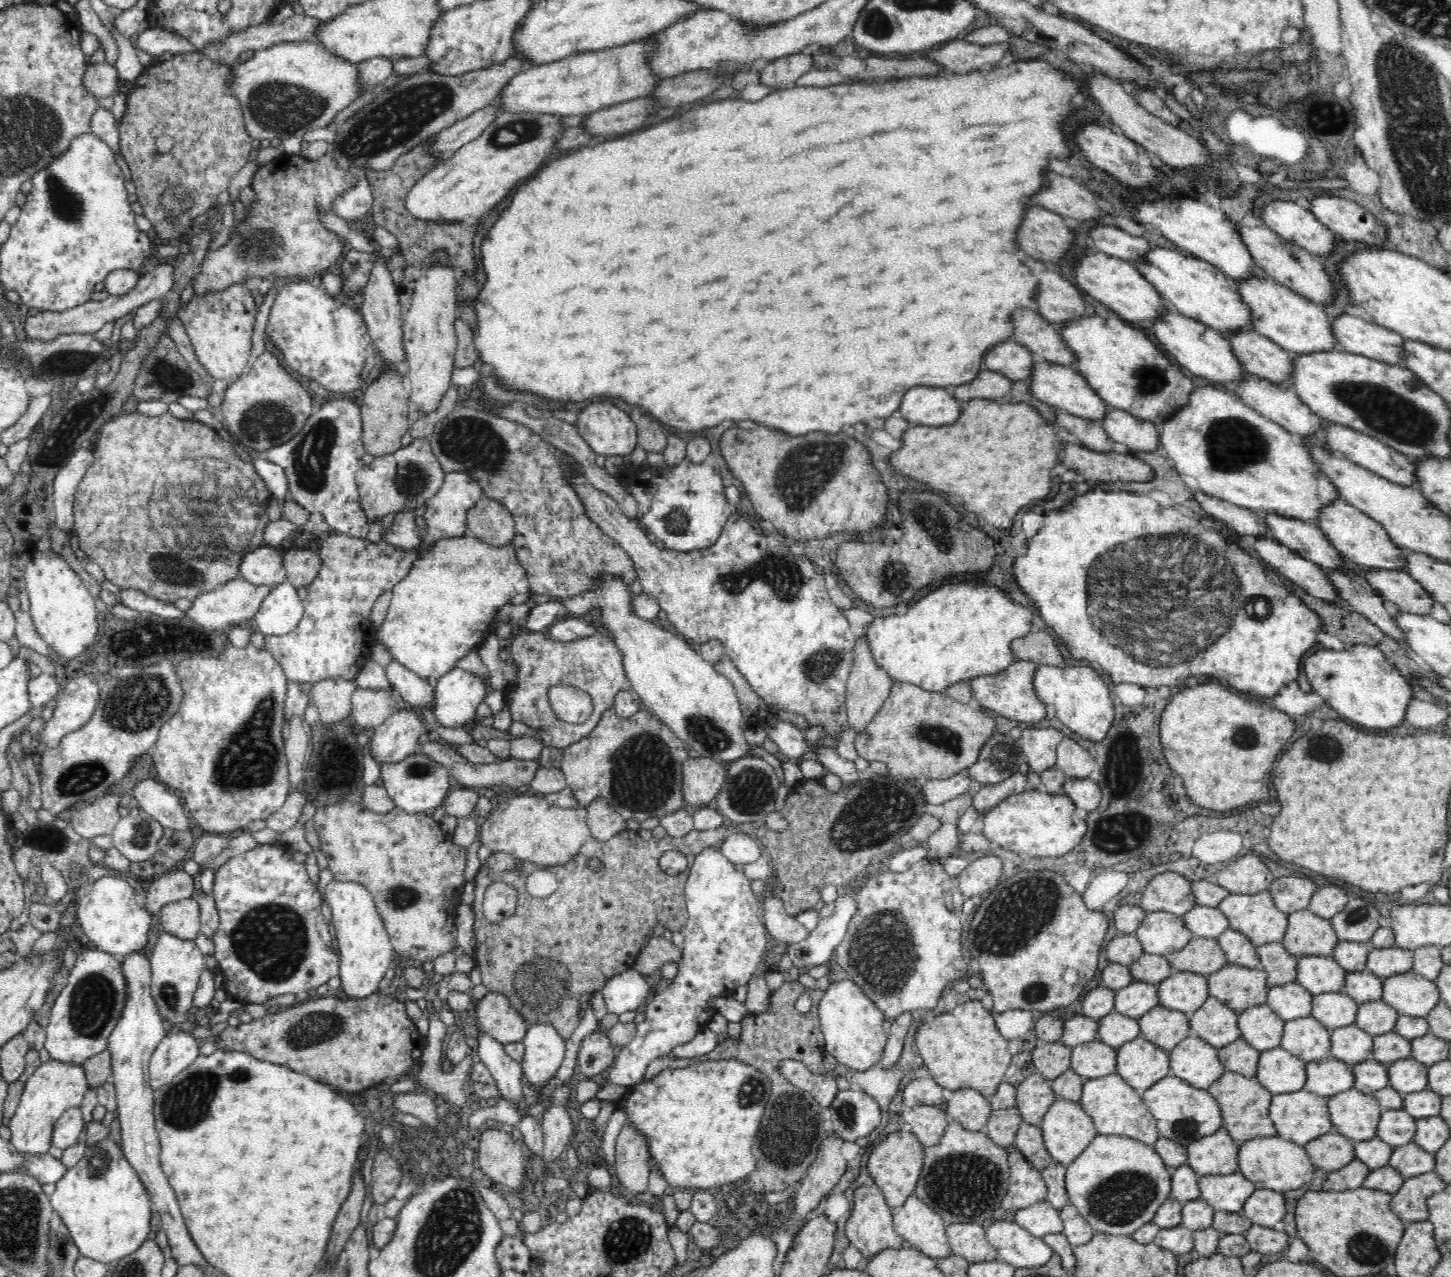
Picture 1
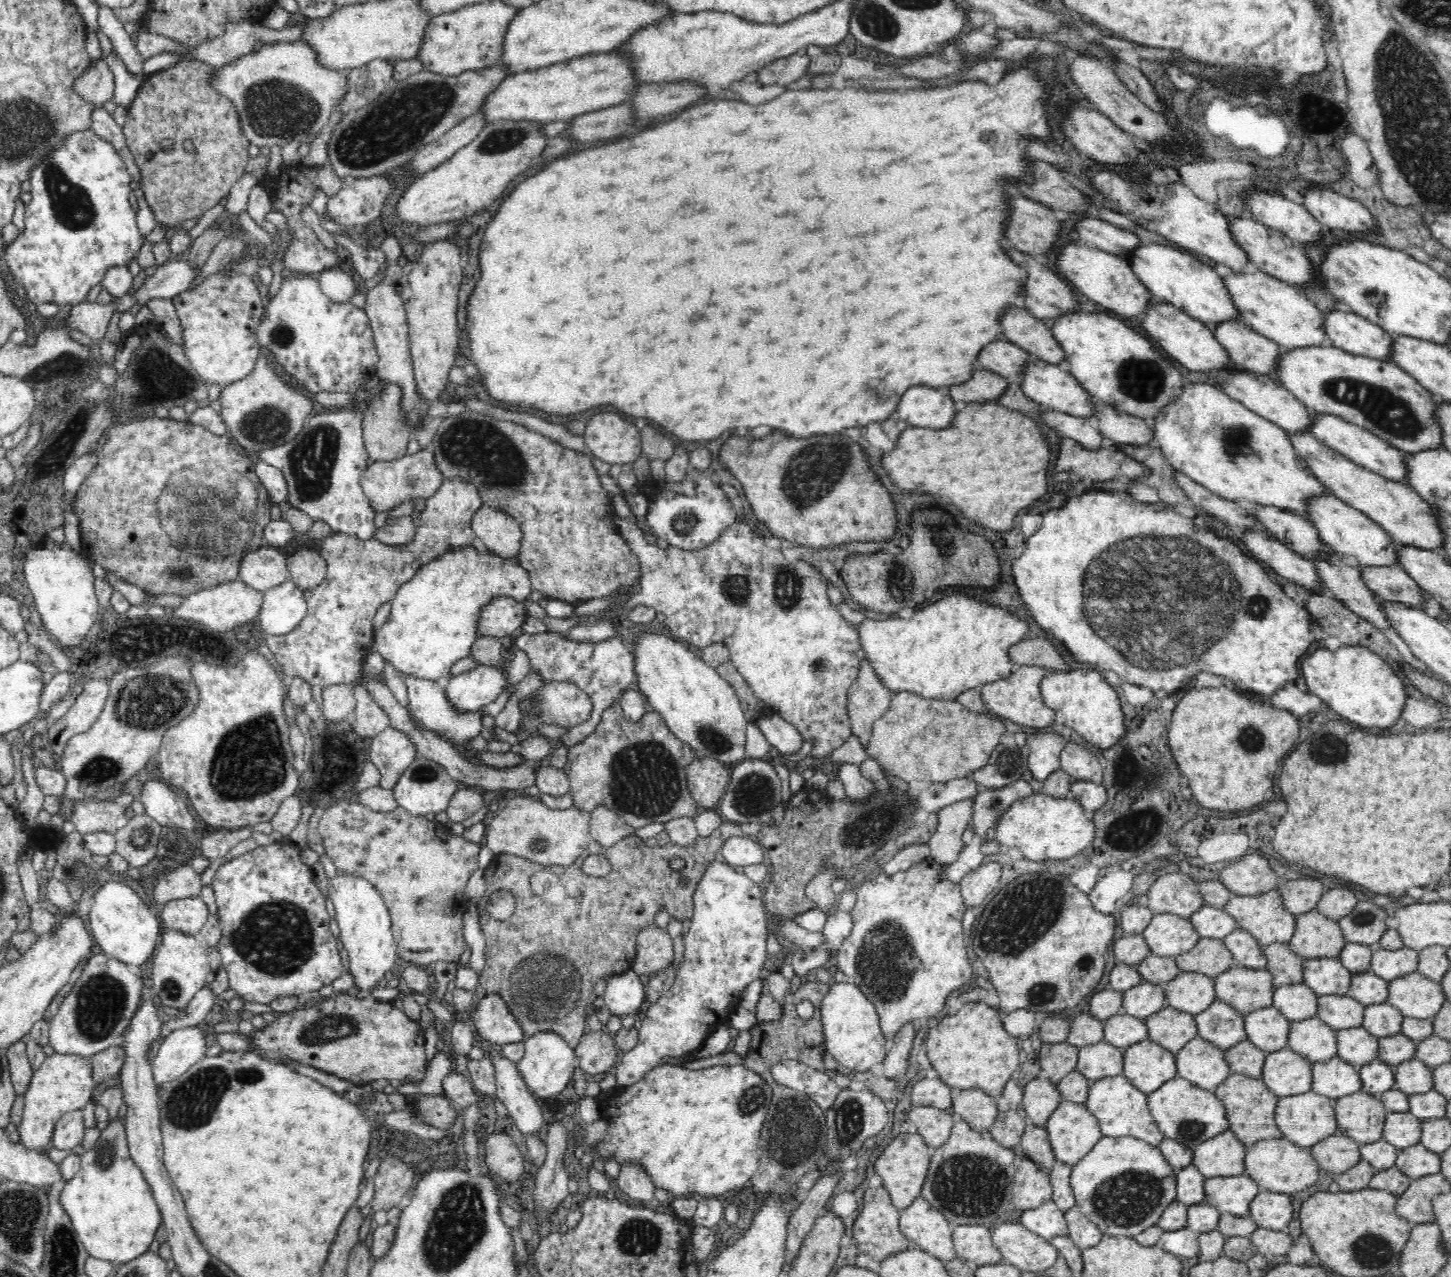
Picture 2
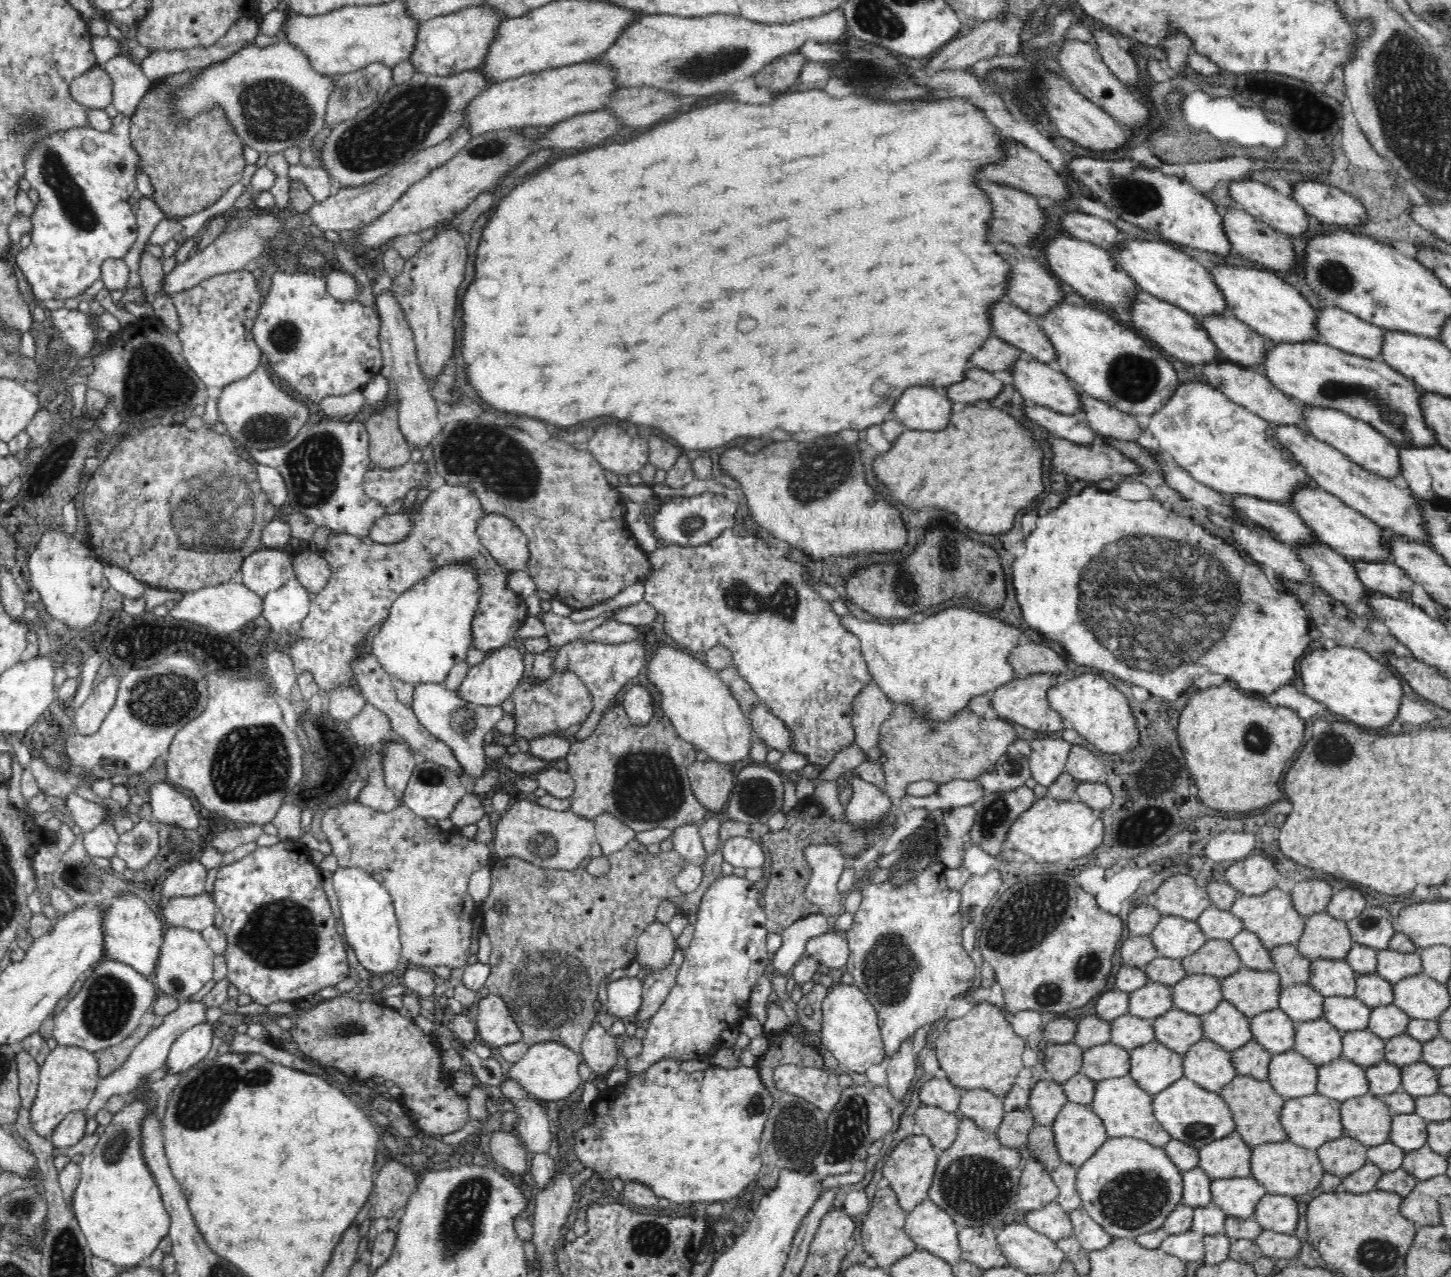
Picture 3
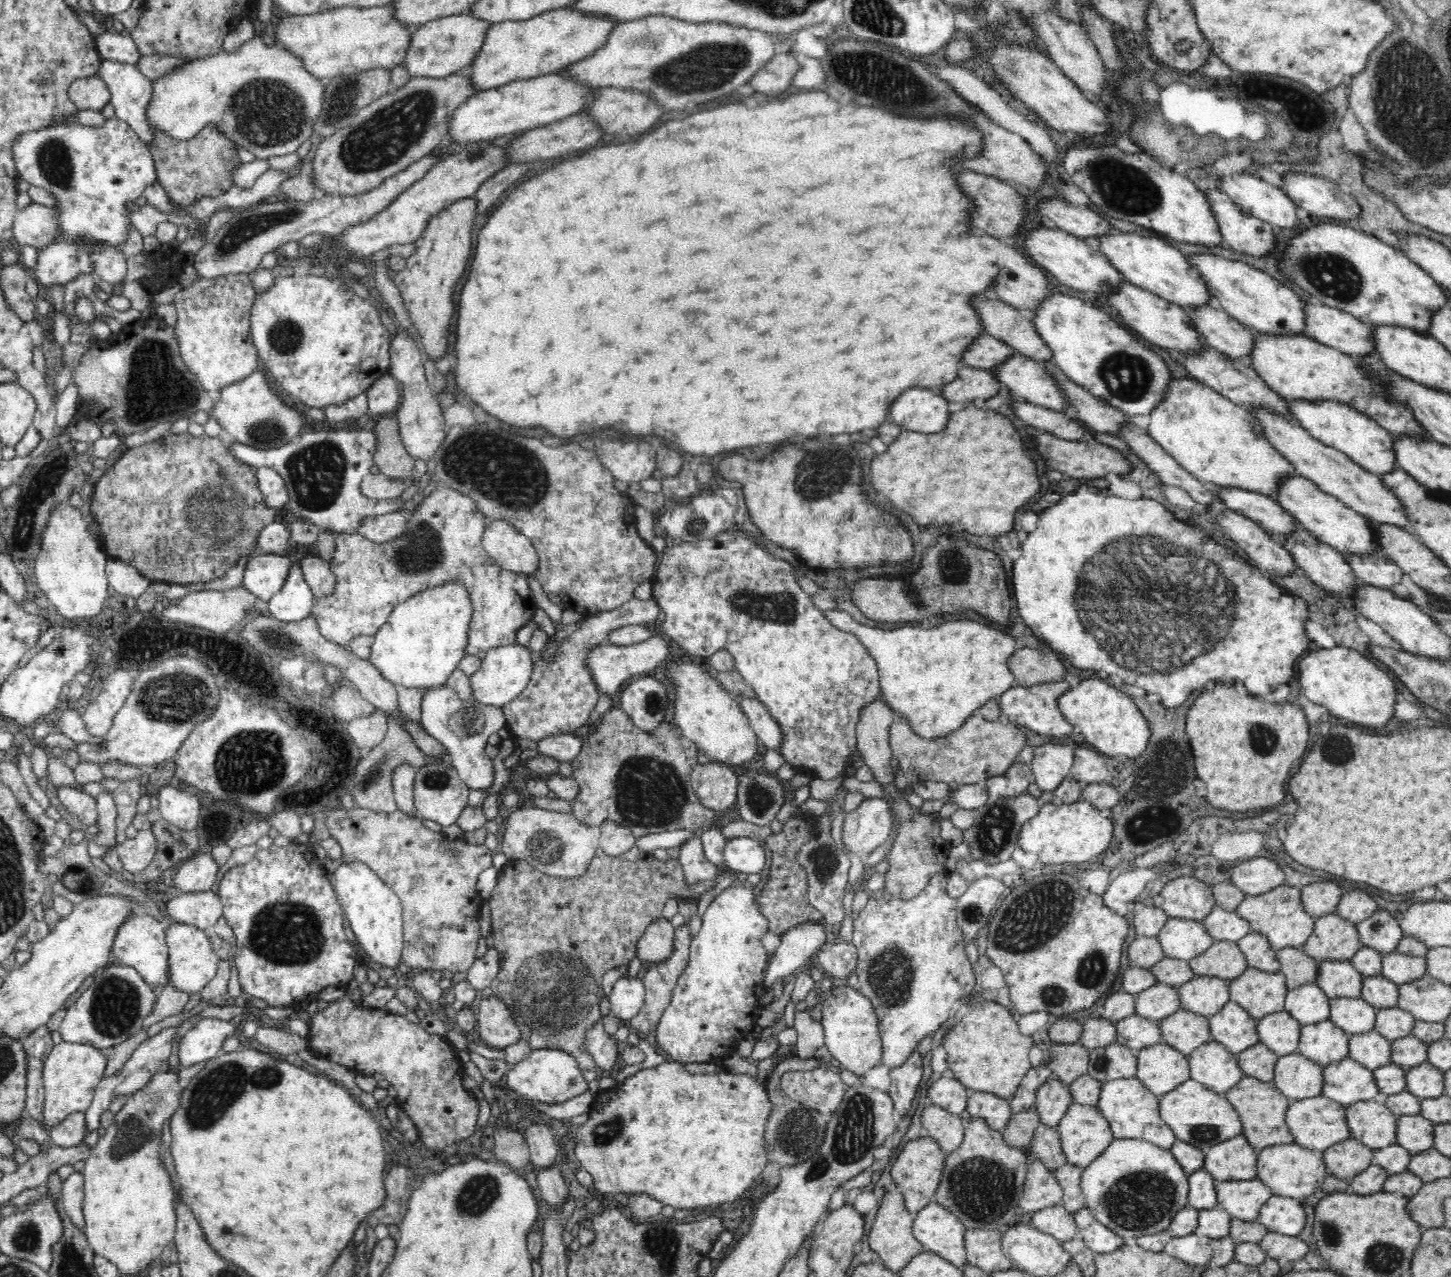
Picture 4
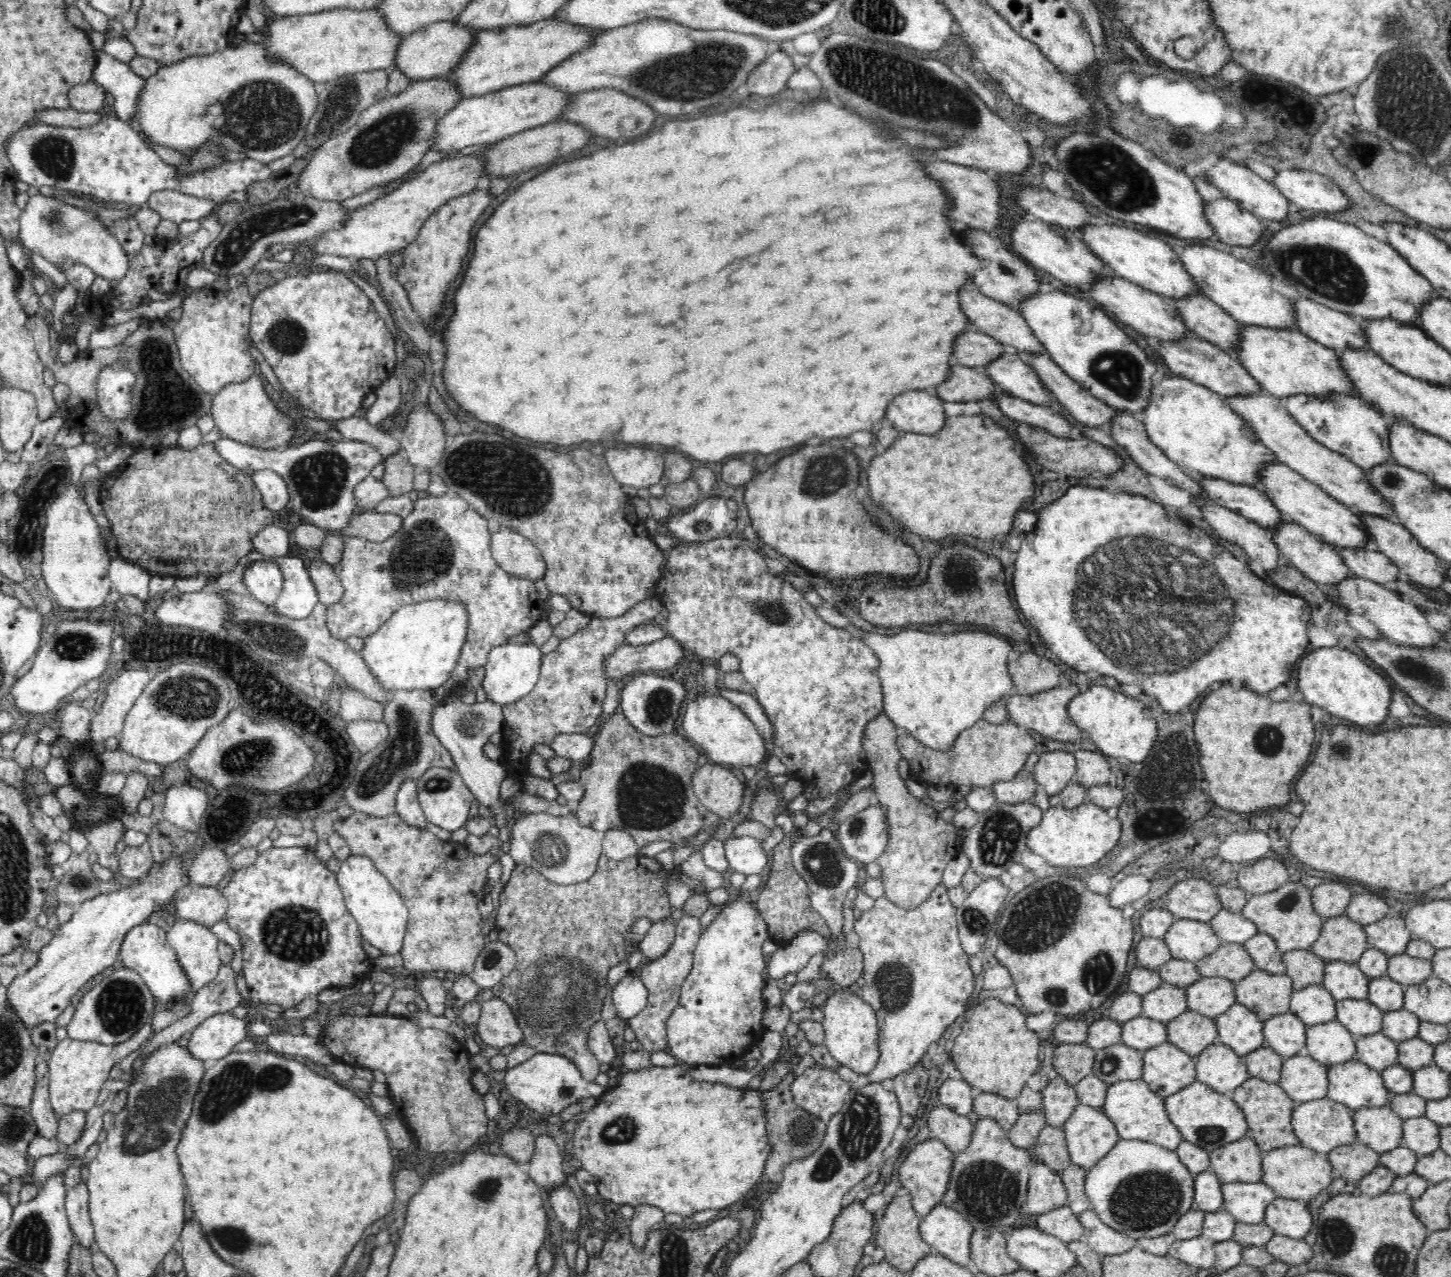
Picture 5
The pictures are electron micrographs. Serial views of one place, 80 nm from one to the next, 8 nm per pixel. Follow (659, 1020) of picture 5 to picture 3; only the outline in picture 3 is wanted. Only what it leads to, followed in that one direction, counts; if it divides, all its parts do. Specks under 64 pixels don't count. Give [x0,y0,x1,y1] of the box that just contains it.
[632,947,684,1023]

